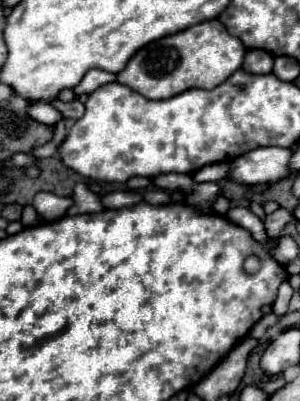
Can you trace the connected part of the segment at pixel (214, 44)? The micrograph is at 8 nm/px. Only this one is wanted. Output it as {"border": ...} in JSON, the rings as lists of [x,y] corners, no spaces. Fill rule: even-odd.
{"border":[[[211,19],[145,45],[129,59],[127,67],[117,73],[117,81],[135,89],[147,99],[169,99],[193,87],[215,89],[241,67],[245,53],[245,45],[237,37],[231,37],[223,23],[219,39],[219,19]]]}

